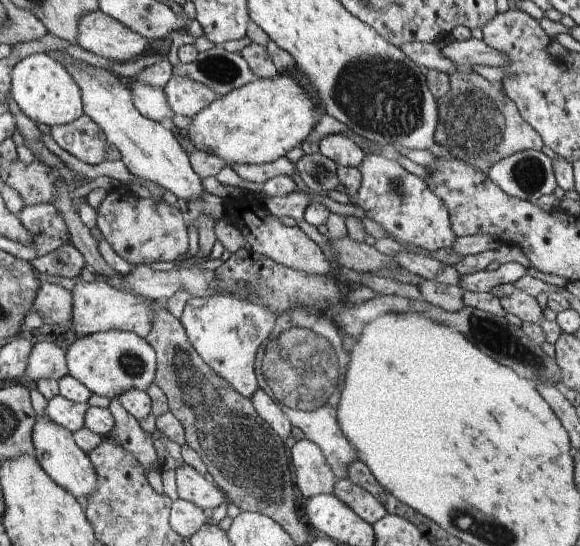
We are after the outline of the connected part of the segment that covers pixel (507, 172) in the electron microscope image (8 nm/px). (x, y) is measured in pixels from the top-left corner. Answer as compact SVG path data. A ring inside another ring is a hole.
M537 150L503 158L487 174L505 193L533 203L557 187L552 159Z

